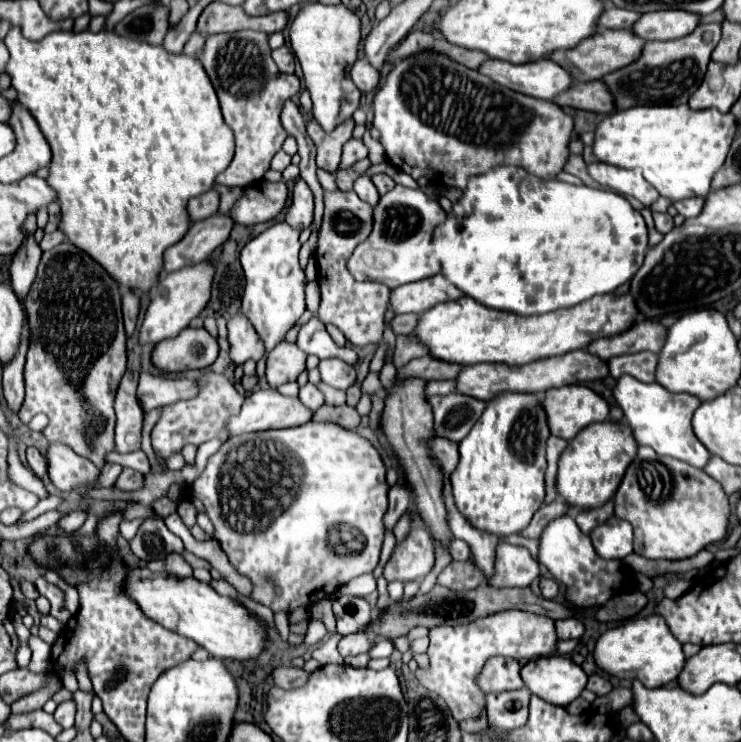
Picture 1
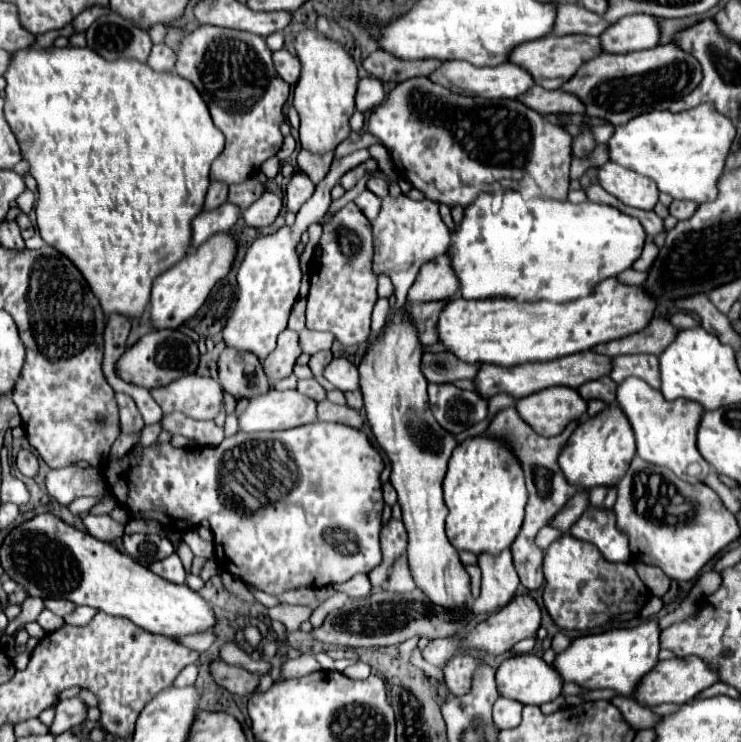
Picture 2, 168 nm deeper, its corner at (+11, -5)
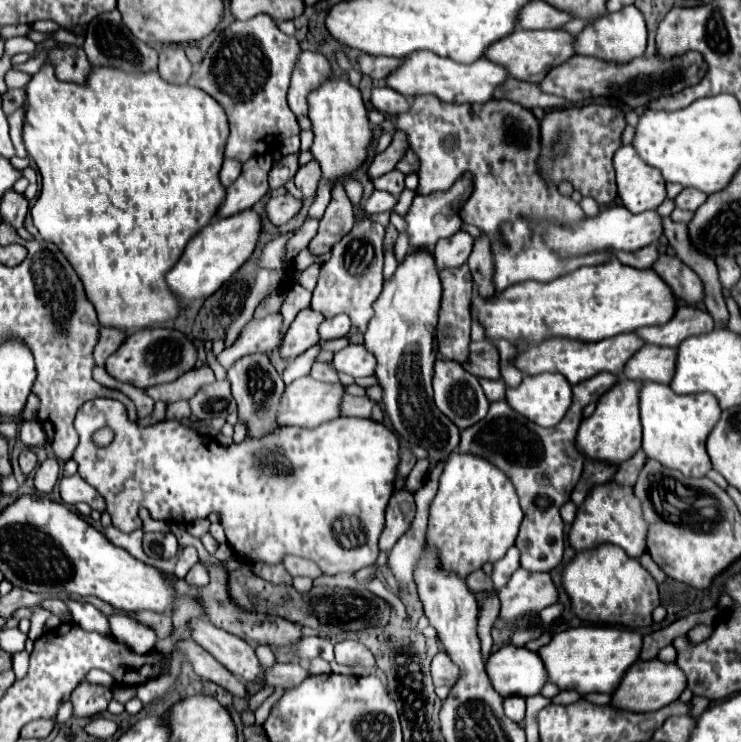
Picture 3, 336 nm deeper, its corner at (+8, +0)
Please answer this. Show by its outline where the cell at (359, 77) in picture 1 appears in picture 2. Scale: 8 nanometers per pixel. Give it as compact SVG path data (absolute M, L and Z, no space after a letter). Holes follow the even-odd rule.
M365 77L359 81L359 87L357 87L357 97L355 97L355 103L357 103L357 109L361 113L369 113L373 111L377 105L381 105L383 101L383 83L375 77Z

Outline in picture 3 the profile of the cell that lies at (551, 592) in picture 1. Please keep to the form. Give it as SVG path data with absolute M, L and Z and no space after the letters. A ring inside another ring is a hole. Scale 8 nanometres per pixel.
M600 372L590 380L574 386L574 402L564 420L554 428L542 428L516 410L510 408L506 400L490 404L488 416L478 424L462 430L460 452L472 452L484 456L488 462L496 464L508 474L516 484L520 496L520 506L524 510L524 520L516 538L516 548L520 550L520 566L528 572L548 572L556 568L564 552L564 522L560 518L560 508L570 500L574 486L582 476L584 456L576 450L576 432L582 420L582 410L586 404L596 402L604 392L608 392L618 382L618 376L610 372Z

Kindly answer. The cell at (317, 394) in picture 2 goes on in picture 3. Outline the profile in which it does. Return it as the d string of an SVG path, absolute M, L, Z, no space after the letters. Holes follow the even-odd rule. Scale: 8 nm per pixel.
M316 362L316 364L312 366L310 376L312 376L314 380L328 382L328 384L336 384L336 382L338 382L338 374L336 374L336 372L330 368L330 364L326 364L326 362Z

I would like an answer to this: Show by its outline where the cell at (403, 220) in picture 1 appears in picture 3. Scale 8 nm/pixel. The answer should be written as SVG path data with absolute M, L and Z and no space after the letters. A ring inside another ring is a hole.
M460 180L460 184L454 184L454 188L450 188L448 192L432 192L426 196L416 196L410 210L404 214L404 222L406 222L406 236L410 242L410 250L432 250L432 246L440 240L440 238L450 238L458 232L458 228L462 226L462 220L458 216L458 208L460 208L460 200L464 200L464 196L468 196L468 180Z

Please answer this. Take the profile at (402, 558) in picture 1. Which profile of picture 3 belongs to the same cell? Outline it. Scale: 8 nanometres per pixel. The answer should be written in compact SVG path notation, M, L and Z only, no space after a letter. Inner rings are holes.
M398 490L392 494L386 508L386 528L380 536L380 552L390 552L396 540L408 532L414 520L414 498L410 492Z

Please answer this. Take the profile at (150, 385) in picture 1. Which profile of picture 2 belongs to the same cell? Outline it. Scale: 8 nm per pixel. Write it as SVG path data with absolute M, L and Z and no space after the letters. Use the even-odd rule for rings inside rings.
M185 375L165 387L151 389L153 399L163 413L185 413L199 421L211 421L221 413L223 389L215 379L201 375Z

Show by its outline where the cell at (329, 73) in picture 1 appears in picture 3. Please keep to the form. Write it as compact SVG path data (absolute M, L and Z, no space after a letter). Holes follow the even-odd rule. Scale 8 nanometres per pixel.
M330 76L316 90L308 94L308 118L312 122L314 132L310 152L314 160L318 160L322 174L326 178L336 180L364 164L368 146L372 144L372 132L360 90L356 86L352 86L344 78Z

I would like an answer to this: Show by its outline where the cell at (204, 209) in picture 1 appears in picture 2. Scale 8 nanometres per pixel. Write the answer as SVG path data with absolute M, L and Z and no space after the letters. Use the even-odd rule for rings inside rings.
M211 183L207 197L205 197L205 211L211 211L211 209L217 209L219 205L223 205L227 201L227 193L229 193L229 185Z

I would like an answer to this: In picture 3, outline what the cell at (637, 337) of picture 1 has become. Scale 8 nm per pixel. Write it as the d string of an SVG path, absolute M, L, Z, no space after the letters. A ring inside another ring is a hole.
M678 306L672 320L660 326L646 326L634 330L634 334L646 344L670 346L676 348L680 340L694 336L696 332L710 332L714 328L714 320L706 310L692 306Z

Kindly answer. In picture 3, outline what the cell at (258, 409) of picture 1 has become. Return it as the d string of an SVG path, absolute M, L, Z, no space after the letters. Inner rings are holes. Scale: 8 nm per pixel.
M304 376L286 386L276 412L276 422L280 426L316 428L338 416L342 396L342 384L320 384L318 380Z

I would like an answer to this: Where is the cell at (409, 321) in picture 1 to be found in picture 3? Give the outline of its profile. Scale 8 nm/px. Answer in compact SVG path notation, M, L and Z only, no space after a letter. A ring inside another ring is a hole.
M466 264L456 272L440 272L440 276L444 276L444 282L442 282L442 300L440 300L440 320L436 326L438 352L448 360L464 362L468 356L470 326L472 326L472 320L468 316L468 304L472 300L472 276Z

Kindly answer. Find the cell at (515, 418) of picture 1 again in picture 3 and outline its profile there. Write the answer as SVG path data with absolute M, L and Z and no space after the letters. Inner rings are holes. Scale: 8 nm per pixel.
M452 452L444 462L440 486L430 504L428 542L440 548L444 566L466 578L470 572L482 568L484 562L500 560L514 544L522 508L510 478L482 456Z

